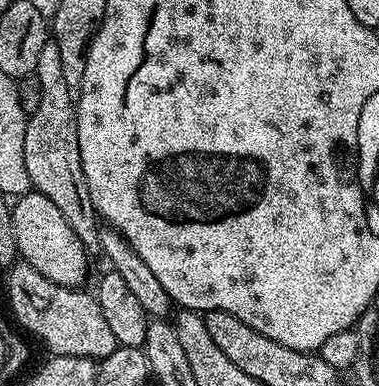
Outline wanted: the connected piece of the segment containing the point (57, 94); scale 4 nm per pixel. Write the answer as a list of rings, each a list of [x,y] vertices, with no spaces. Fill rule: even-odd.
[[[53,40],[44,44],[33,73],[40,80],[40,104],[36,107],[36,112],[29,115],[24,137],[24,161],[28,176],[31,177],[33,189],[48,196],[48,200],[52,200],[56,208],[60,208],[64,220],[72,224],[72,232],[80,236],[87,251],[97,251],[100,219],[94,210],[92,196],[84,180],[84,168],[80,164],[76,95],[68,92],[64,67],[60,61],[60,48],[56,48]]]

